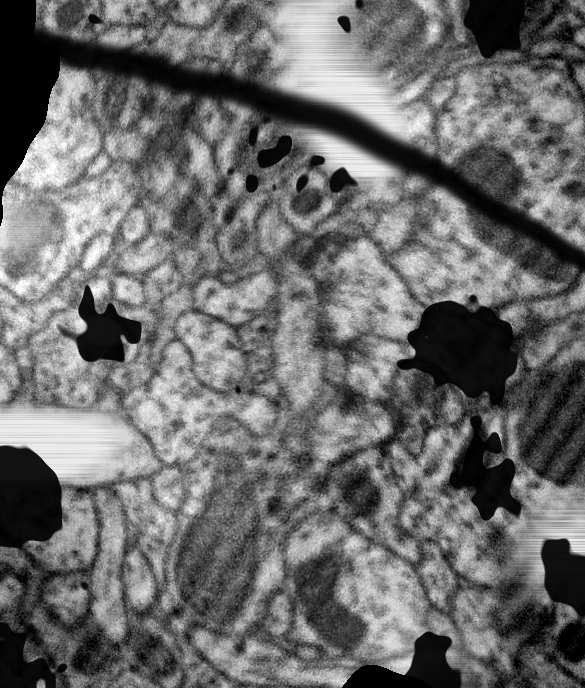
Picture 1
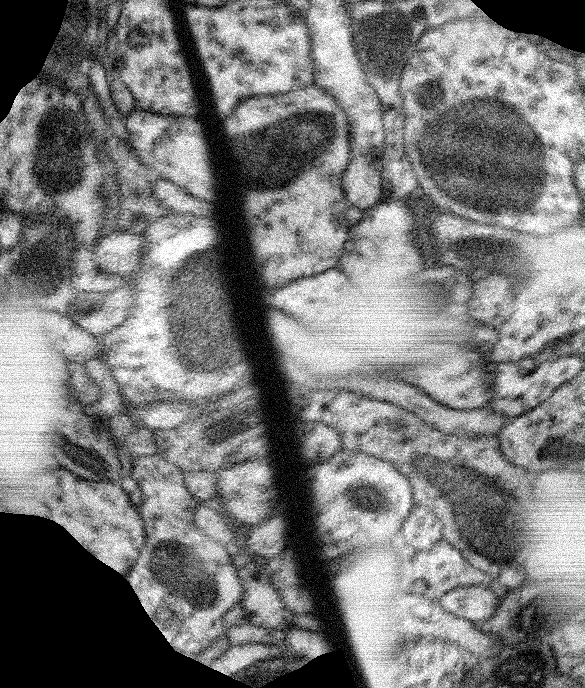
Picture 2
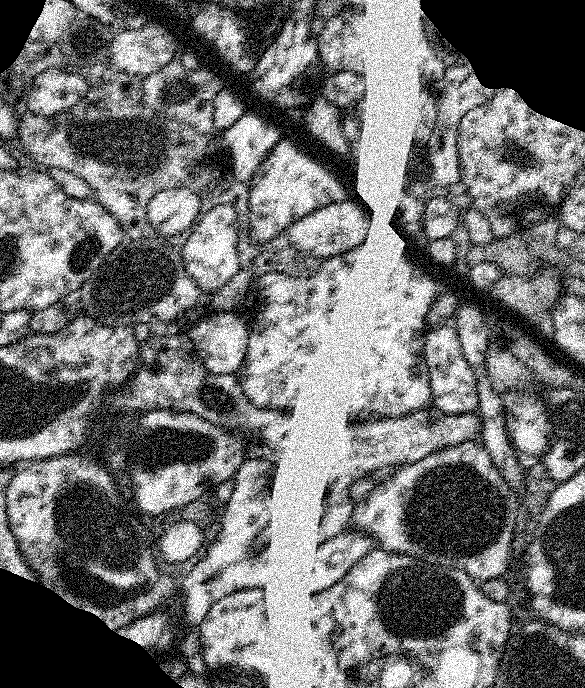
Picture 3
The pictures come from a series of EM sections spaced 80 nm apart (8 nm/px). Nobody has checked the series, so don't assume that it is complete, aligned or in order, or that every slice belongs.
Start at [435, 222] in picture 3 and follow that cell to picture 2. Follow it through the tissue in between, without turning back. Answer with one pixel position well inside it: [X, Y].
[270, 537]

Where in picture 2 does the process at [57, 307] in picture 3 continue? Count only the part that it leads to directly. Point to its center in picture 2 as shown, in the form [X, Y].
[521, 386]

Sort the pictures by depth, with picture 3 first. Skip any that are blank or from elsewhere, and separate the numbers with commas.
3, 1, 2

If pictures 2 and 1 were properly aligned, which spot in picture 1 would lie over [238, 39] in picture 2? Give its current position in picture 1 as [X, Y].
[576, 223]

